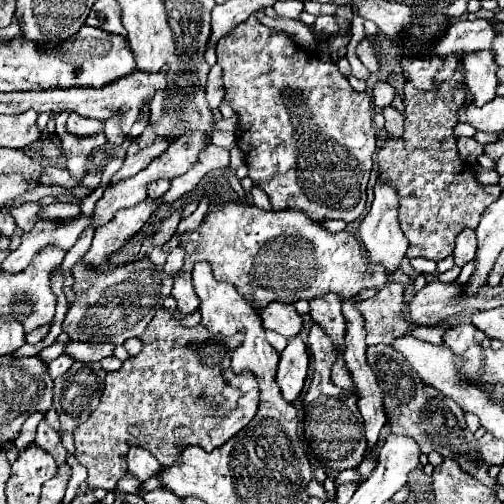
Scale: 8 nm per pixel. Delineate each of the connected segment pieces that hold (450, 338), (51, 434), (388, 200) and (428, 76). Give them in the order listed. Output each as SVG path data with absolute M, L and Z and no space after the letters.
M457 325L453 327L453 331L445 333L445 341L449 345L449 349L453 353L465 353L467 347L475 345L475 343L483 343L485 339L485 333L483 331L477 331L473 325Z
M43 419L43 421L39 423L39 427L37 427L35 443L37 443L39 447L43 447L45 451L49 451L49 453L55 457L57 463L65 463L67 451L65 451L63 443L61 443L61 437L59 437L59 433L57 433L45 419Z
M377 181L375 199L371 203L367 217L361 221L359 235L361 235L365 249L369 251L369 259L375 263L381 263L387 271L395 271L399 267L399 263L407 251L407 245L409 245L399 227L397 217L399 217L399 193L395 193L395 185L391 185L391 181Z
M431 57L431 61L401 59L401 65L403 65L403 77L413 81L417 89L431 91L431 89L439 87L439 85L435 85L435 73L443 67L441 57Z

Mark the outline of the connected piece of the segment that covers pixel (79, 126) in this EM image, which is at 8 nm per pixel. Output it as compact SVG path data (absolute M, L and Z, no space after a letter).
M69 115L65 129L77 137L89 137L89 135L103 131L103 121L95 121L95 119L79 117L79 115Z

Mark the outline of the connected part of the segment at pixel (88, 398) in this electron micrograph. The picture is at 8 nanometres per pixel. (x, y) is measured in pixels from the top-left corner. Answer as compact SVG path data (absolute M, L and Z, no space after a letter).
M73 363L71 369L55 379L53 405L59 413L61 433L73 433L99 405L105 371L99 363Z

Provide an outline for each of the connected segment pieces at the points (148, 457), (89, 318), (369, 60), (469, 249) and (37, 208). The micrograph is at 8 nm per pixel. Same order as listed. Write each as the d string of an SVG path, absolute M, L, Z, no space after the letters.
M135 445L127 453L127 465L129 465L129 471L133 473L133 477L139 481L153 477L157 473L157 469L161 467L159 461L151 453L147 453L147 449L135 447Z
M149 257L125 263L121 267L95 269L77 261L71 269L75 301L69 305L69 313L63 321L63 331L73 341L99 343L107 341L113 345L123 343L129 337L139 337L155 311L163 307L163 301L171 295L175 277L179 273L165 273L161 265L155 265Z
M363 39L359 45L357 45L357 57L361 59L361 63L369 69L369 73L379 73L381 71L381 59L379 59L379 53L375 51L373 43L369 39Z
M463 229L463 233L459 233L459 237L457 237L455 251L453 251L455 265L465 265L465 263L469 263L469 261L475 257L475 249L477 249L475 231L473 231L473 229Z
M23 203L23 205L17 205L17 207L3 207L1 211L3 213L11 213L11 217L17 221L17 225L27 231L27 229L33 229L35 223L41 219L41 211L45 209L45 205L39 205L39 203Z

